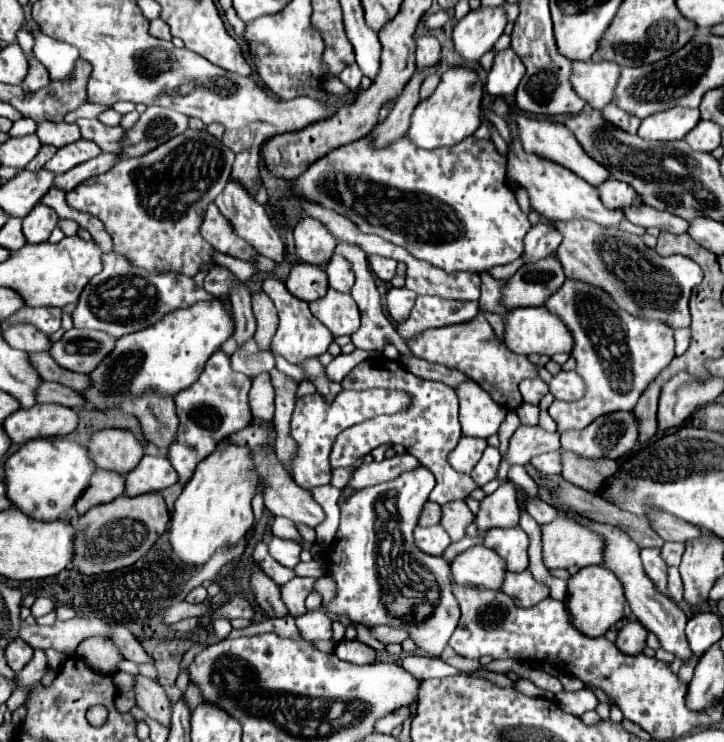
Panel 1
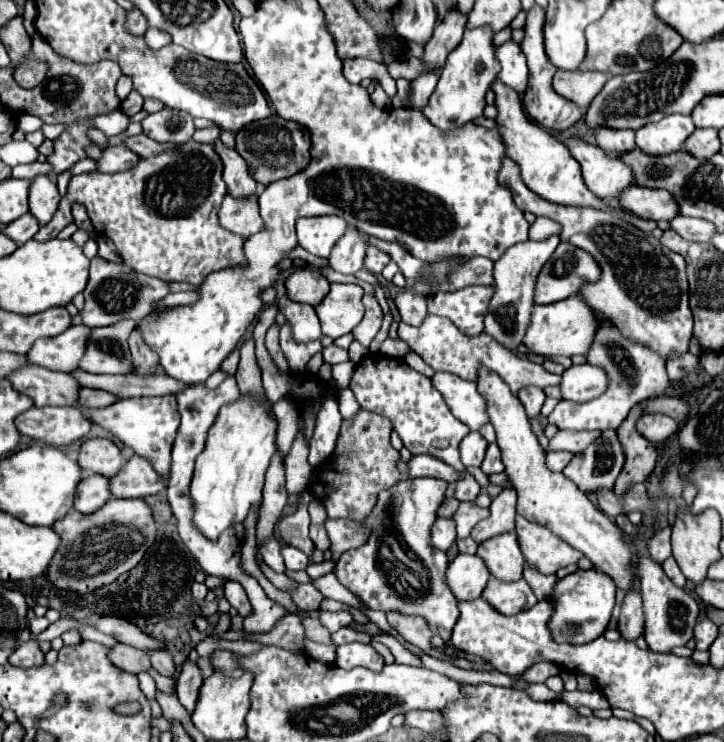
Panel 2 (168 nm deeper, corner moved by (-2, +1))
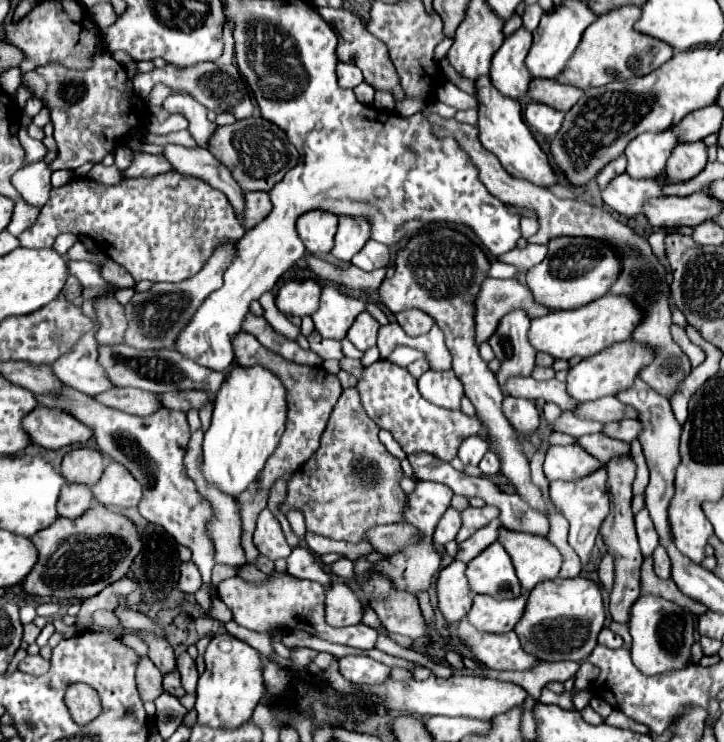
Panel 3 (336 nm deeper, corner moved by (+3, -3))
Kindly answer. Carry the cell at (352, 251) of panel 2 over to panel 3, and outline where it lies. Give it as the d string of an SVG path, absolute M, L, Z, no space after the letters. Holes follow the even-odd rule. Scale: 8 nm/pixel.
M338 216L338 232L332 254L338 260L350 262L356 252L370 240L370 224L366 220L354 220L354 216Z

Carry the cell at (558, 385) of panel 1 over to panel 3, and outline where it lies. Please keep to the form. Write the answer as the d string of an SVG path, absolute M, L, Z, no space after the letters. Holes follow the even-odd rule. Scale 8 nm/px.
M634 340L610 344L610 348L604 348L602 352L598 352L598 356L588 356L570 368L568 380L566 380L568 394L572 398L576 398L578 402L598 400L602 396L616 396L618 392L622 392L622 390L630 388L630 384L634 384L640 370L646 368L646 364L654 362L654 356L658 356L654 352L654 348L638 344Z

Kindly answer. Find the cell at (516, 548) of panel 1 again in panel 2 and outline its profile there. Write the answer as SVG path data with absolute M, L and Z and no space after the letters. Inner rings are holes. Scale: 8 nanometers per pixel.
M499 534L479 544L477 556L481 556L489 568L489 572L505 582L519 580L525 568L525 556L519 548L517 534Z

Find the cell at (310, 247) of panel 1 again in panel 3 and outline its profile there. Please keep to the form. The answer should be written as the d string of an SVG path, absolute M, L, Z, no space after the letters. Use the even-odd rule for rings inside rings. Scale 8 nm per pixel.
M306 212L302 218L296 220L298 236L302 238L308 252L330 252L334 246L336 234L336 216L330 212Z

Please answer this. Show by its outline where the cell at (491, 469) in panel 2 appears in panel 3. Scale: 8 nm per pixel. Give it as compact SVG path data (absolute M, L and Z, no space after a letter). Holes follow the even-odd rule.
M490 450L490 452L486 452L486 456L484 456L484 460L478 464L478 468L482 470L482 474L492 476L492 474L498 472L498 468L500 468L500 460L498 460L498 456Z

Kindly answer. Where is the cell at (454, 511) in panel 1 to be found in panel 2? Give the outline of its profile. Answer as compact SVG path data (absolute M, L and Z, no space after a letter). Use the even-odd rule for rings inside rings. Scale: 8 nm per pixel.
M461 502L453 520L457 524L457 538L467 538L477 522L489 516L487 508L479 508L475 502Z

